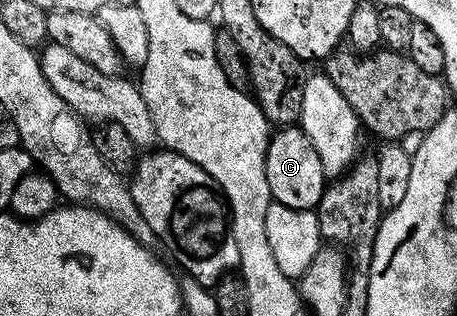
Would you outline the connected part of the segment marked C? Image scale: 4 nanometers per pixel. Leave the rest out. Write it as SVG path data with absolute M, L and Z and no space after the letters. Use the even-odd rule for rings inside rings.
M285 125L272 132L265 158L267 185L273 194L273 202L282 203L291 209L314 210L321 203L327 186L327 176L311 137L300 126Z

